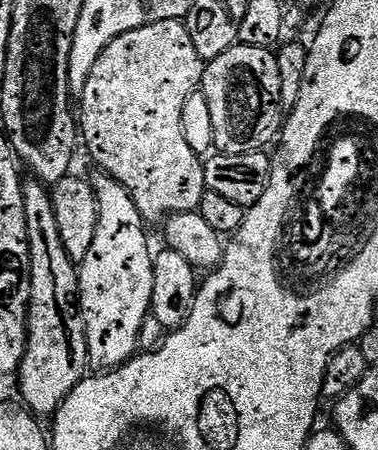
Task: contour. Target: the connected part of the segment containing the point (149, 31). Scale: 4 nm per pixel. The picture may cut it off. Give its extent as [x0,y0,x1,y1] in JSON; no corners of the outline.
[78,19,206,225]

